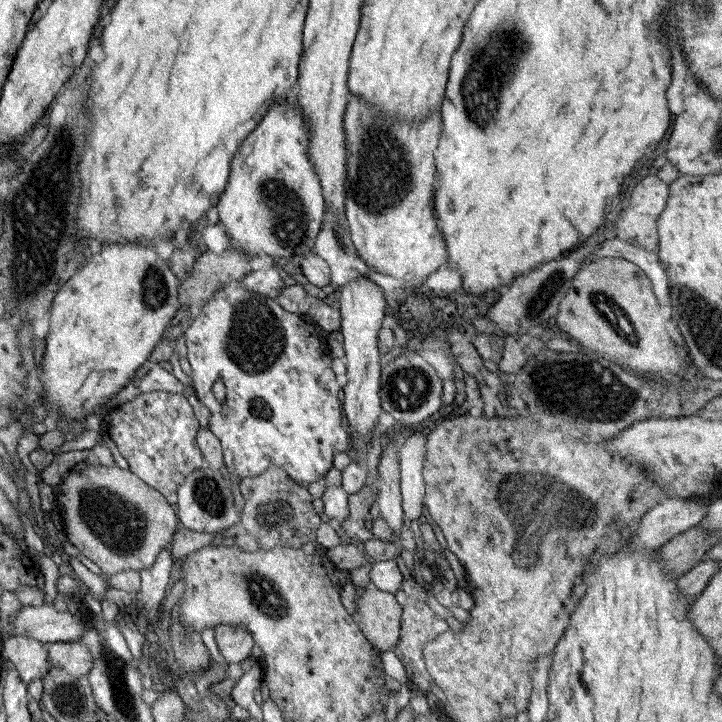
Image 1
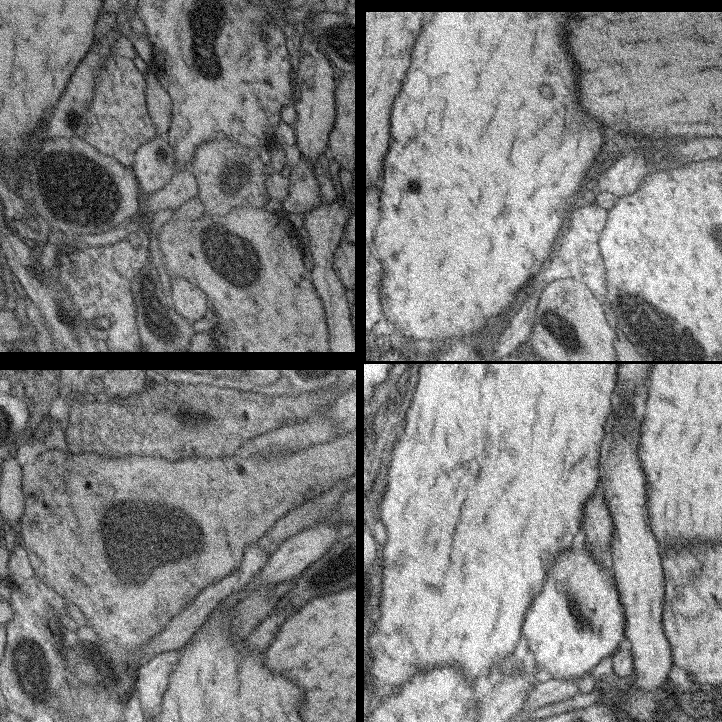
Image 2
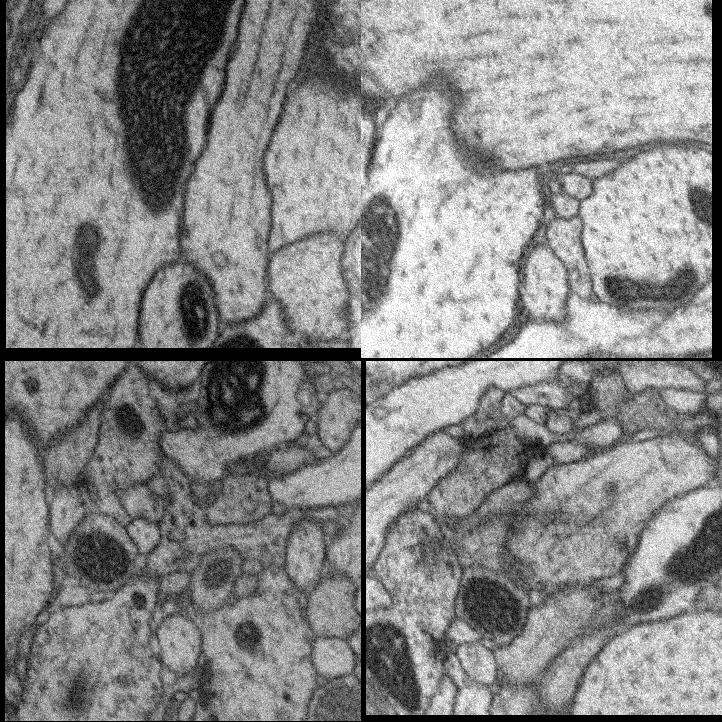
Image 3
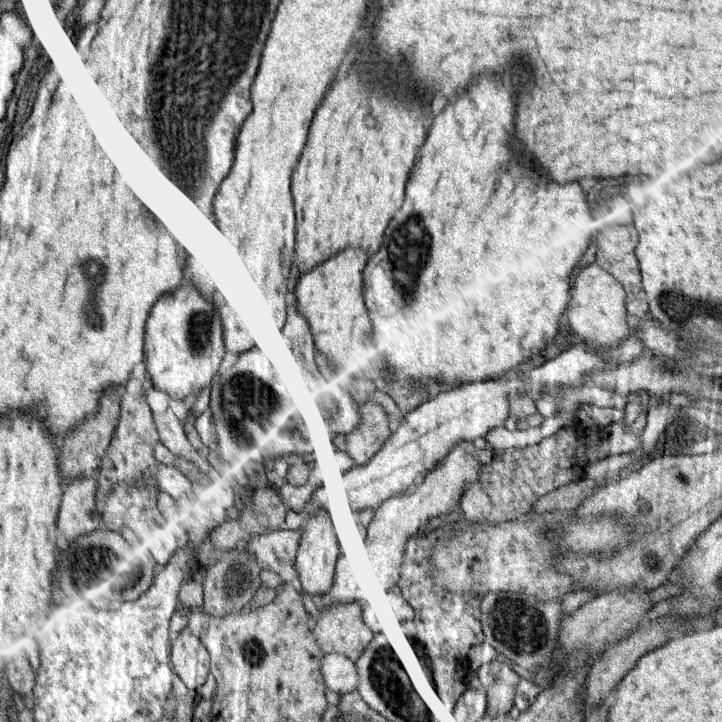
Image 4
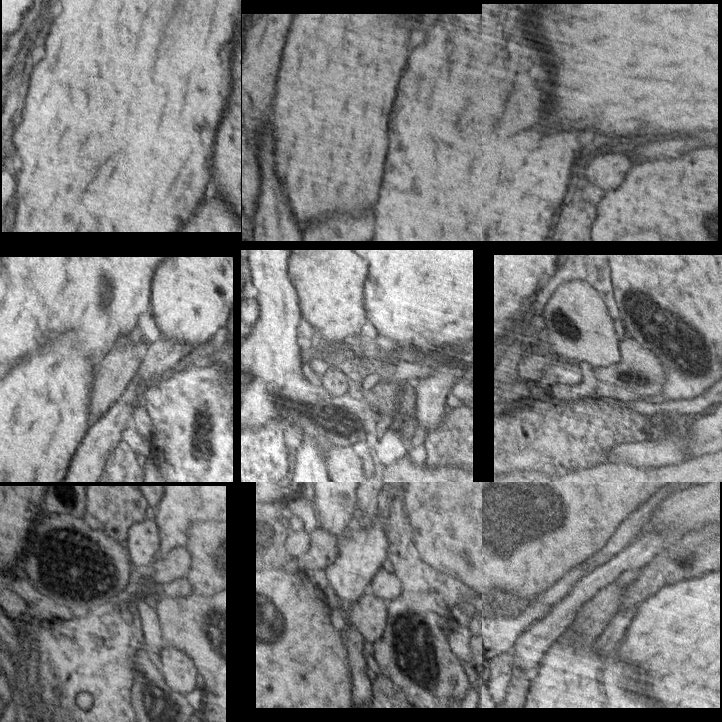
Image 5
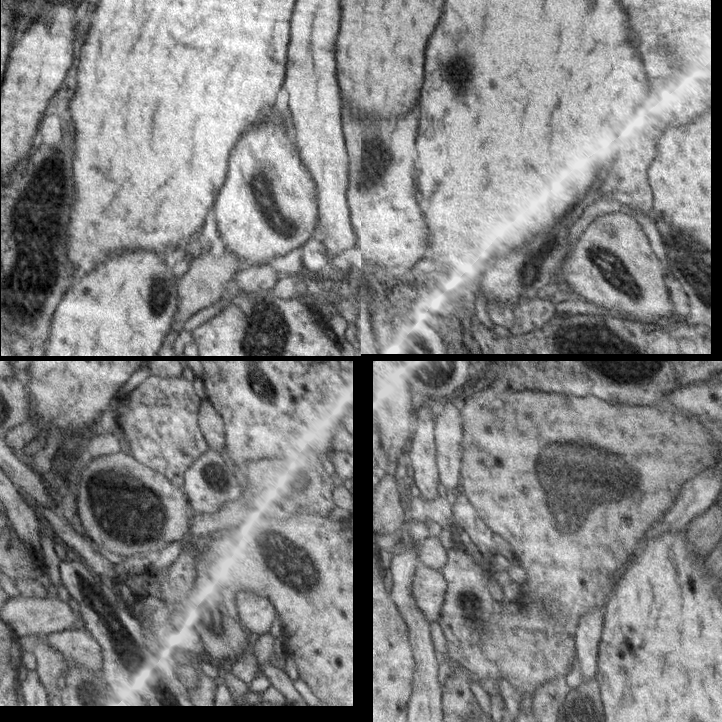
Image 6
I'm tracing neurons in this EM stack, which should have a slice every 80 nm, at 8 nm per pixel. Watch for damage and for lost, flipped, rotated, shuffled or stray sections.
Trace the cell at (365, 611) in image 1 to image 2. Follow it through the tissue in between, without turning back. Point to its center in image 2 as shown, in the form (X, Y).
(349, 262)

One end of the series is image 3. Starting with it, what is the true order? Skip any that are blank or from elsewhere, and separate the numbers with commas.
3, 4, 5, 2, 6, 1

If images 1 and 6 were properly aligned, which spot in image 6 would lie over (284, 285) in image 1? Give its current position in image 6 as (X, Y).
(287, 273)

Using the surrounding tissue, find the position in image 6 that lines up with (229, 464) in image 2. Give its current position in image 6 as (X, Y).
(669, 407)

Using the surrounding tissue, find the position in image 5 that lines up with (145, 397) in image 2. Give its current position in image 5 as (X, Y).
(523, 402)

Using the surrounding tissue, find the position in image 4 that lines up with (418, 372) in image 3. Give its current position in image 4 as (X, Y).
(448, 391)

